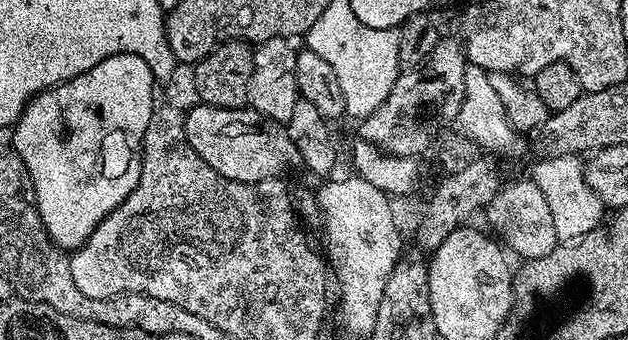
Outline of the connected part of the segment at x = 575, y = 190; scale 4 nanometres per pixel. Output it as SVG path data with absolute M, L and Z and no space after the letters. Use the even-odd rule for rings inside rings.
M556 154L540 157L535 171L529 174L530 181L541 188L545 200L549 203L549 212L553 216L553 229L557 231L560 243L573 242L576 238L593 232L604 225L605 207L603 201L589 188L583 175L584 163L573 154Z

